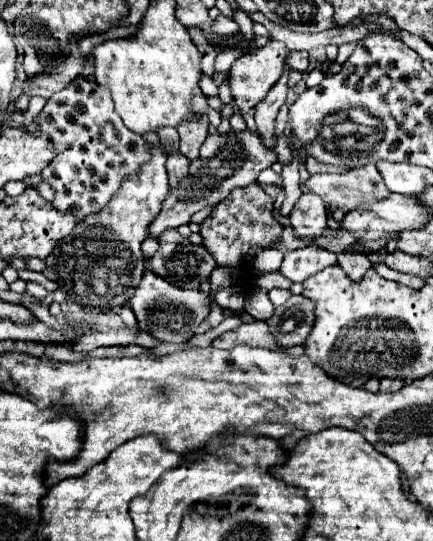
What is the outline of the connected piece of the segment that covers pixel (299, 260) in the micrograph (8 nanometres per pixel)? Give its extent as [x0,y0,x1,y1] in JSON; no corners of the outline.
[278,246,334,282]

